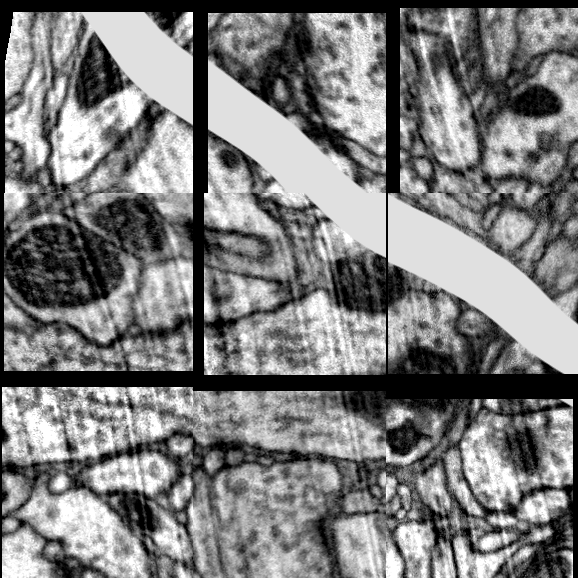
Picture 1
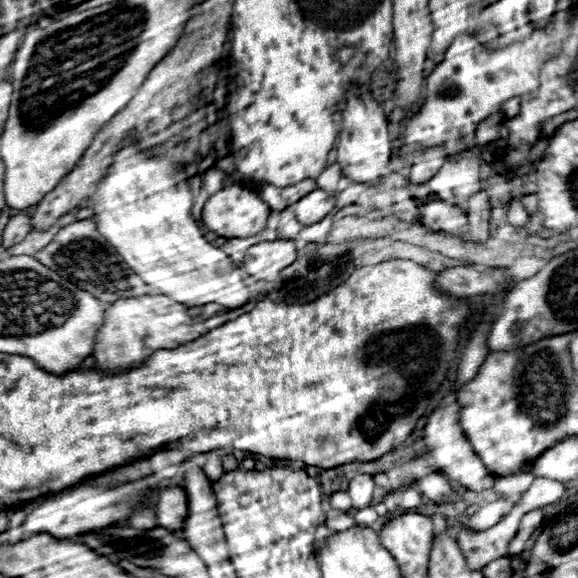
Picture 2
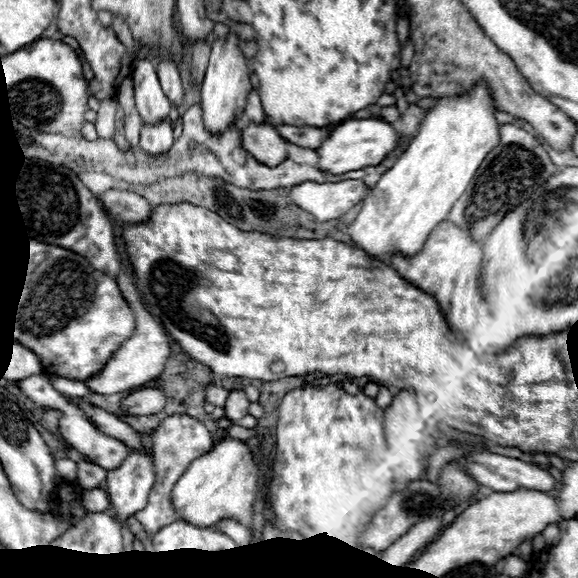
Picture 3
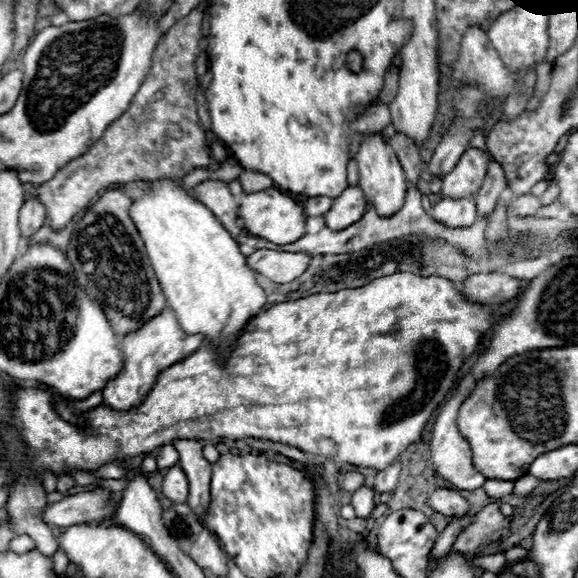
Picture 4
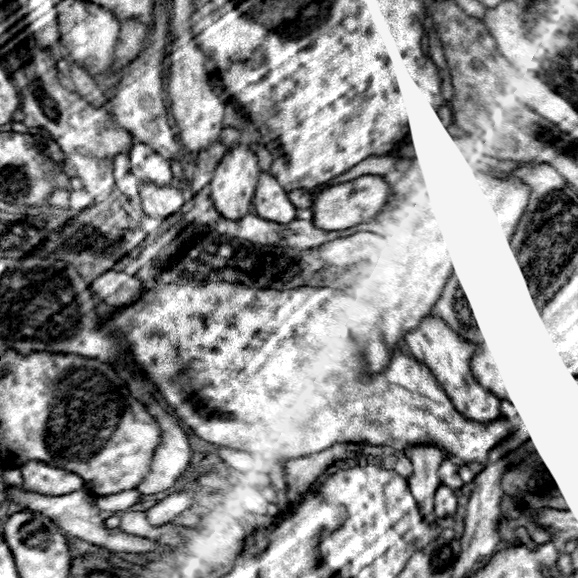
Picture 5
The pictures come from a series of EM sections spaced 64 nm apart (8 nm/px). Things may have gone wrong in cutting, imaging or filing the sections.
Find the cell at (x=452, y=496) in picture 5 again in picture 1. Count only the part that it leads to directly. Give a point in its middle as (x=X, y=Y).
(x=179, y=496)

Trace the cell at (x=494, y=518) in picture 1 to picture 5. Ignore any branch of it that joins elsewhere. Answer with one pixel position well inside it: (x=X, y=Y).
(x=119, y=502)

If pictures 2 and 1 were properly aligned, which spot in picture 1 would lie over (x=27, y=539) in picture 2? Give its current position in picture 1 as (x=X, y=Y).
(x=70, y=496)

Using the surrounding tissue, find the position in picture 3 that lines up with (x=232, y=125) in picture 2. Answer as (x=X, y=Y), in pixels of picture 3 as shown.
(x=382, y=70)

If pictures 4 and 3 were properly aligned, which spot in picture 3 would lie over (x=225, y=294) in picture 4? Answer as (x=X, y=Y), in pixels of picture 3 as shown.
(x=388, y=221)

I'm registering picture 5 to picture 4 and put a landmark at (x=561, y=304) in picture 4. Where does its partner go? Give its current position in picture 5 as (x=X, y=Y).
(x=64, y=308)

